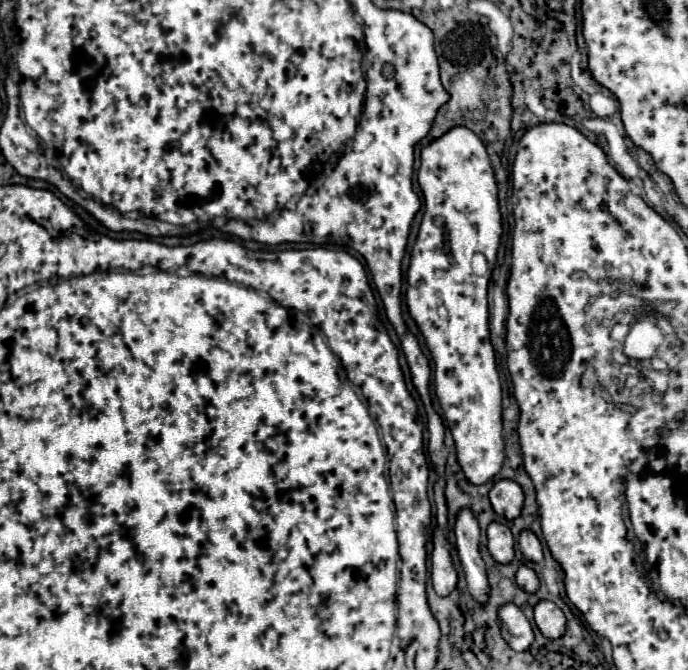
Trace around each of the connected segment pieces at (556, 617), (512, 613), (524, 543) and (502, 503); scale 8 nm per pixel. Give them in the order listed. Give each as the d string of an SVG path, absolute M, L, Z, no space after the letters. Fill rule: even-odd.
M538 601L534 605L534 621L542 635L548 639L558 639L566 627L566 617L562 609L552 601Z
M506 603L498 609L498 625L502 629L502 637L514 651L526 651L534 641L530 621L514 603Z
M526 529L526 531L520 533L518 545L520 545L522 555L524 555L528 561L534 561L534 563L542 561L542 545L540 545L538 537L536 537L530 529Z
M500 479L500 481L494 483L494 487L490 489L488 495L490 495L492 509L498 515L504 515L506 519L516 519L520 515L524 493L522 493L522 487L516 481Z

